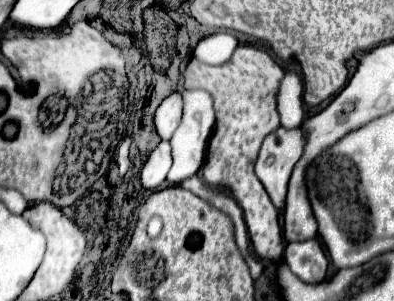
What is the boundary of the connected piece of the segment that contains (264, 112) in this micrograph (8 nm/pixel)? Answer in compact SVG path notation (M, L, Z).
M239 46L233 58L223 66L209 66L191 58L181 74L183 88L201 88L213 96L215 102L215 130L209 140L207 164L201 168L203 180L209 186L225 186L231 196L243 208L243 218L247 224L249 240L253 252L259 259L275 260L283 256L283 234L279 226L279 212L275 210L271 198L267 196L263 184L253 172L253 164L263 138L279 128L277 112L277 92L283 80L283 68L263 50L251 46Z

